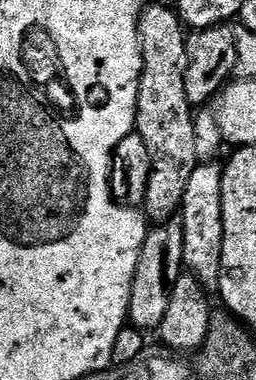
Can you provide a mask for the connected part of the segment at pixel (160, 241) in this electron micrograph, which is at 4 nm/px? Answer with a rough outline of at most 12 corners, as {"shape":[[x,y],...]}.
{"shape":[[179,216],[151,226],[128,304],[131,328],[159,330],[184,269]]}

